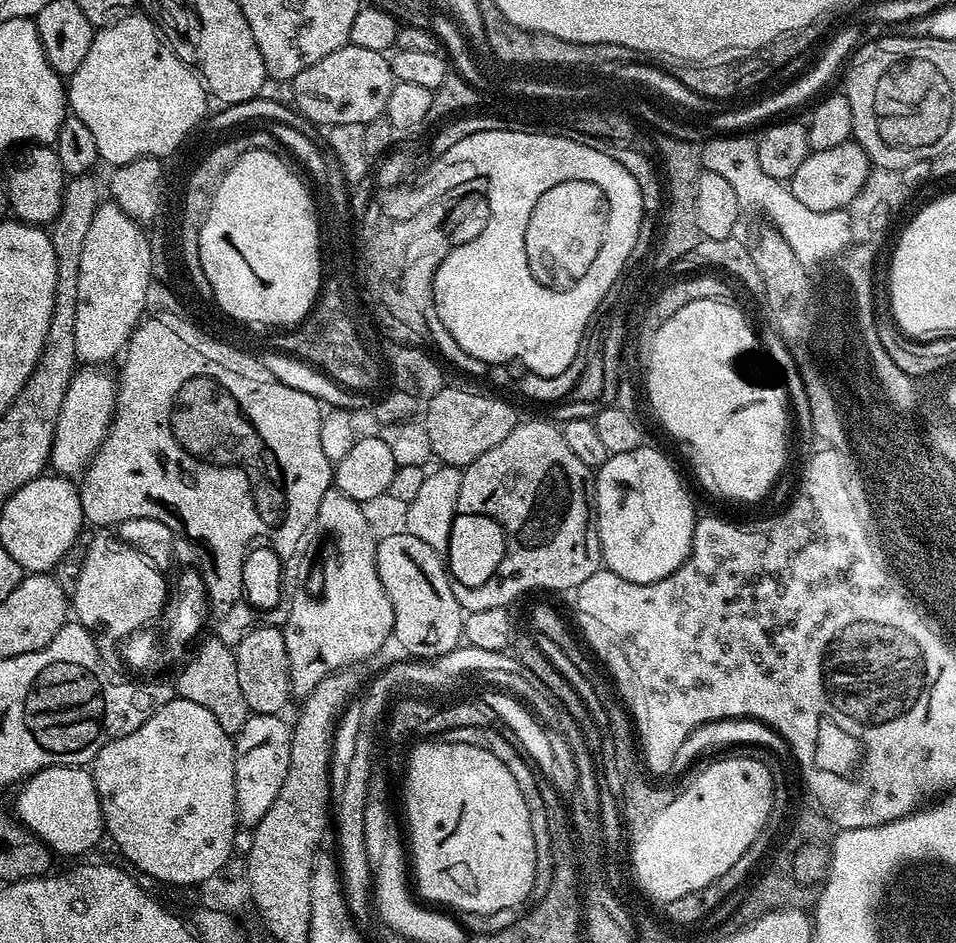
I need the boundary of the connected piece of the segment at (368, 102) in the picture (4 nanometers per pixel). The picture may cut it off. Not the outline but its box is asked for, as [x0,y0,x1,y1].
[290,44,394,126]

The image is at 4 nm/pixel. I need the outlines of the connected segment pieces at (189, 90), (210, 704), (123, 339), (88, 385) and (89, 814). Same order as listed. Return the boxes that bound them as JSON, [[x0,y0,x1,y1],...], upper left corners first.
[[66,14,209,166],[174,638,250,734],[74,202,153,366],[50,370,118,478],[15,766,105,857]]

